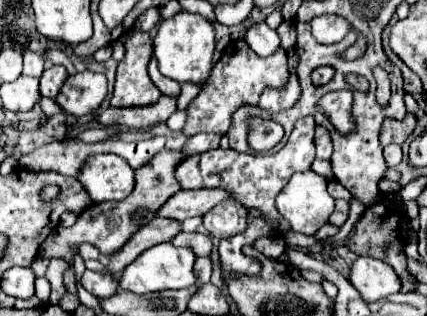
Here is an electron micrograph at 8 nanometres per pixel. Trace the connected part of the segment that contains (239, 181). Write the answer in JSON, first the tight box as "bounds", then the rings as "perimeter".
{"bounds":[176,117,316,275],"perimeter":[[[302,117],[296,121],[296,127],[288,139],[288,143],[274,155],[258,155],[258,153],[238,153],[234,149],[212,149],[202,153],[200,157],[188,157],[176,167],[176,179],[182,189],[200,189],[200,187],[220,187],[226,189],[236,201],[240,201],[248,209],[248,227],[244,233],[220,241],[220,263],[222,273],[234,275],[256,275],[261,270],[260,262],[242,254],[244,245],[252,245],[252,241],[260,237],[276,237],[290,231],[288,221],[276,211],[274,199],[288,183],[292,173],[308,171],[312,161],[316,159],[314,149],[314,117]]]}

